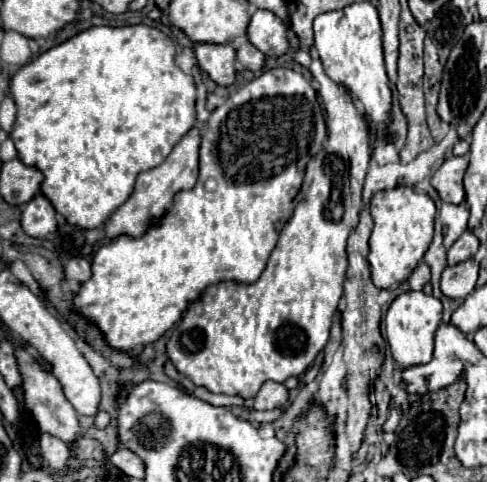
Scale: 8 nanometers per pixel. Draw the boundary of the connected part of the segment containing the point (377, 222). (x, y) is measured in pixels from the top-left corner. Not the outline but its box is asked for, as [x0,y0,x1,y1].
[370,187,434,289]

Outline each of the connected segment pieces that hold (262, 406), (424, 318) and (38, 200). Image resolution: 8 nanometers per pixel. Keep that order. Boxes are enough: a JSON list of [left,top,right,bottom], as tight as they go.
[[254,381,288,411],[386,291,442,369],[22,193,56,237]]

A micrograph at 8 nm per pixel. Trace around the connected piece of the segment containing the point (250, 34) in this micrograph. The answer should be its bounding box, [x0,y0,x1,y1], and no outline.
[246,9,288,57]

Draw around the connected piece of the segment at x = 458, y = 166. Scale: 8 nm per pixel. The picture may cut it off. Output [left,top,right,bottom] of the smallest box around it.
[432,157,468,205]

